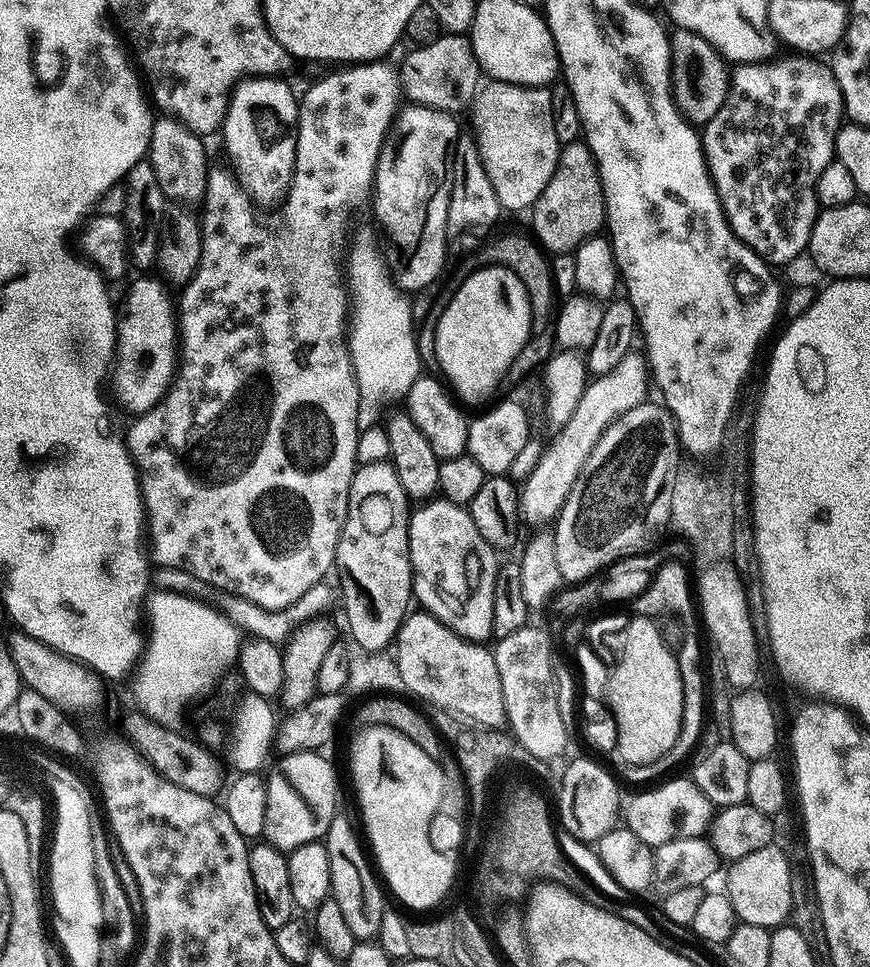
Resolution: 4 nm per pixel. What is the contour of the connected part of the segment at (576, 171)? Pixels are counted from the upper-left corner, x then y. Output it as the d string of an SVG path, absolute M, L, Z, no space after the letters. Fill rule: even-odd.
M577 142L561 147L554 174L550 182L546 182L546 190L542 190L542 194L532 205L530 215L531 231L535 239L541 248L552 254L575 253L578 245L597 235L605 227L604 191L596 169L596 160L587 143Z

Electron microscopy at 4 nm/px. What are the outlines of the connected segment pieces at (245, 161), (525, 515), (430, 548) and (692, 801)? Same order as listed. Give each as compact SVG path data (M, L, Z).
M258 76L255 78L246 78L242 80L235 88L232 89L232 96L228 99L228 112L224 116L224 122L222 125L222 133L224 132L224 148L228 151L228 160L232 165L230 165L231 171L234 173L236 178L236 183L240 185L241 188L248 195L249 201L257 209L260 208L272 208L277 204L277 206L283 205L286 197L288 195L288 189L292 183L292 173L296 166L296 134L298 131L298 96L292 93L292 88L290 85L284 81L284 78L273 78L271 76Z
M639 351L627 352L612 370L604 376L597 376L587 385L586 391L578 398L574 410L568 413L564 427L559 429L556 444L545 450L540 461L532 468L524 486L520 488L521 517L523 521L539 530L551 525L559 516L574 482L578 478L578 470L590 450L602 436L606 426L612 423L621 413L639 405L640 395L650 388L650 364Z
M433 498L421 503L417 508L420 509L417 512L415 509L408 518L408 553L412 563L412 591L415 603L420 603L419 607L423 611L440 620L463 640L492 640L494 590L498 571L497 549L488 545L482 534L478 534L478 526L474 526L474 518L467 507L443 498Z
M684 778L684 780L672 779L665 779L655 786L648 786L643 790L637 791L640 793L635 793L632 796L633 801L630 805L630 810L622 816L623 823L626 827L634 834L638 834L638 838L642 838L642 842L646 842L649 848L653 850L666 842L677 840L678 838L704 836L711 829L714 819L714 805L710 798L706 798L706 794L702 794L702 790L698 790L698 786L691 778Z

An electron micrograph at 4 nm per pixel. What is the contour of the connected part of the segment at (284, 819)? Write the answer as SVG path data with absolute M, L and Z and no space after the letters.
M319 751L289 752L281 755L280 765L266 776L266 810L264 811L263 839L273 844L279 852L292 852L298 846L314 844L325 839L328 827L338 815L336 809L336 768L320 756Z

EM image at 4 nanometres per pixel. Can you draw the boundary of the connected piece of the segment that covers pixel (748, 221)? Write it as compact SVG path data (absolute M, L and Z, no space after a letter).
M812 54L788 55L792 56L784 56L781 60L764 58L751 64L735 65L730 72L728 96L725 97L724 104L718 110L718 114L714 114L714 118L710 118L710 122L703 125L702 128L704 161L708 163L708 174L712 178L712 185L716 187L716 193L720 196L720 204L724 207L724 216L732 227L732 233L772 266L777 266L776 264L791 265L808 247L810 234L814 230L814 222L821 211L820 199L816 196L816 183L822 178L822 172L826 170L826 166L830 166L830 162L836 155L836 135L839 134L842 121L846 116L842 90L838 86L831 67L825 61L824 64L820 61L823 59Z

